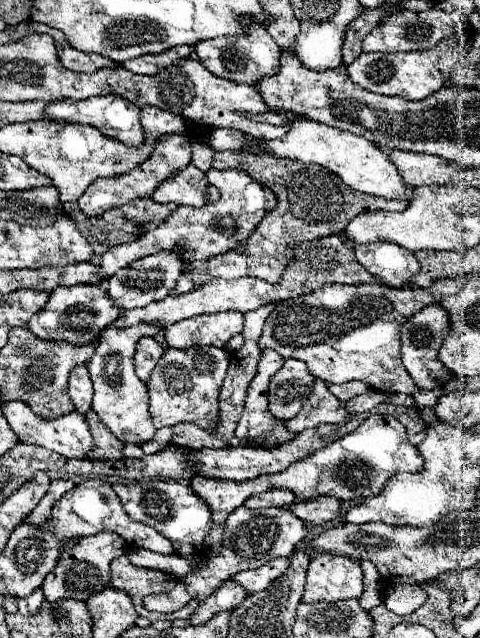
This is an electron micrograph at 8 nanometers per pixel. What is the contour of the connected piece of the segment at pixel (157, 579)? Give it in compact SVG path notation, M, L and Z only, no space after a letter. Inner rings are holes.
M126 555L116 557L110 565L110 585L124 589L136 607L136 613L140 617L146 617L150 621L162 619L158 613L150 613L142 607L142 597L148 594L168 593L175 587L175 579L154 569L136 567L128 561Z

